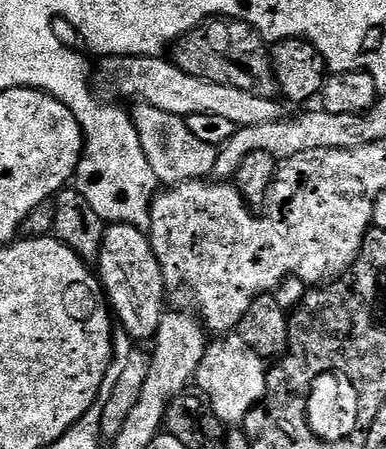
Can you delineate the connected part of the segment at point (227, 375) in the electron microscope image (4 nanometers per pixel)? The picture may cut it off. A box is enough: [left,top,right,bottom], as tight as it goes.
[194,333,269,424]

